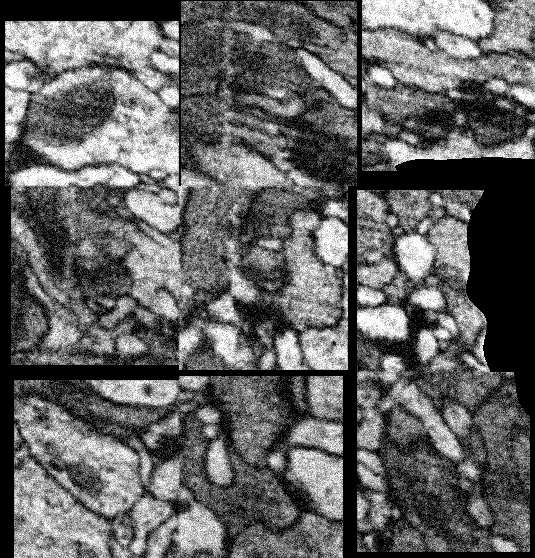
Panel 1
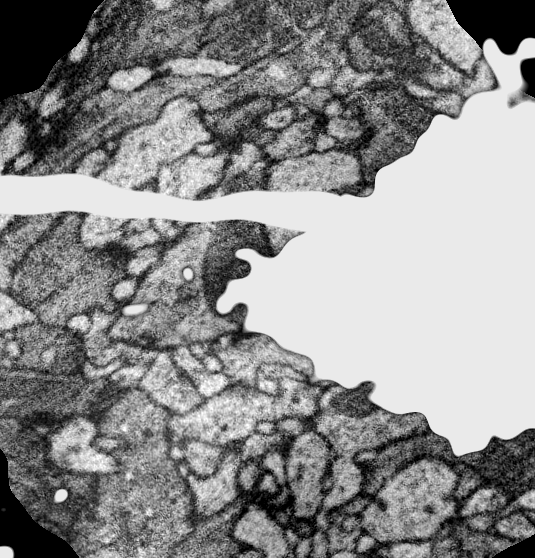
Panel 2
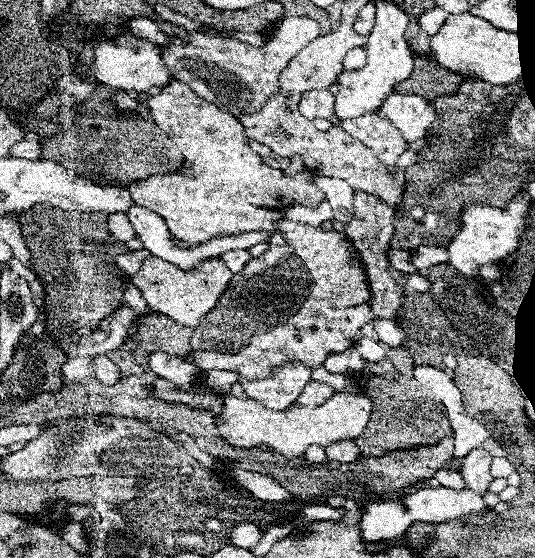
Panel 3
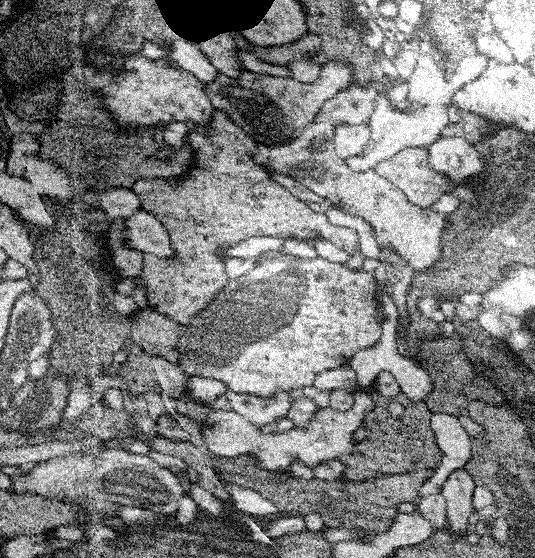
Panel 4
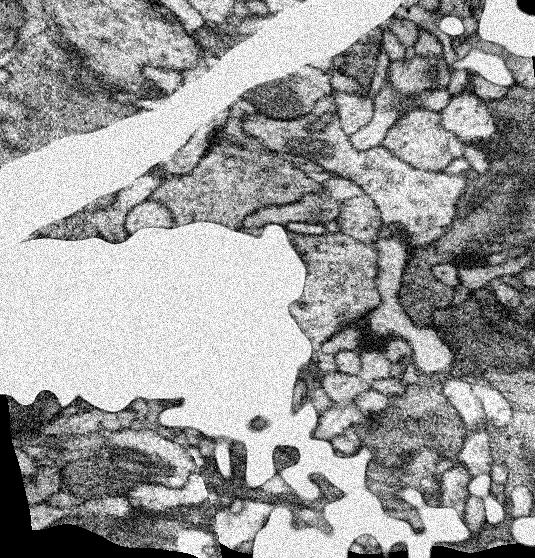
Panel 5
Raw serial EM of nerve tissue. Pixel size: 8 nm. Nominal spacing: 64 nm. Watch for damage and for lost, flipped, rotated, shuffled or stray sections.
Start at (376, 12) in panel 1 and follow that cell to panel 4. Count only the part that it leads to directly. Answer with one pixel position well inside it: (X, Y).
(227, 435)

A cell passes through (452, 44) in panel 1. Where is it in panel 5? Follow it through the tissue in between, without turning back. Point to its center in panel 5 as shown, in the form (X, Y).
(351, 443)

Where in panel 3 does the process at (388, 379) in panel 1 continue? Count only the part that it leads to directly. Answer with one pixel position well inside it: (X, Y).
(385, 141)

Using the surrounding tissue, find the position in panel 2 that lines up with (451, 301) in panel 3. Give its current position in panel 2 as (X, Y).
(50, 388)

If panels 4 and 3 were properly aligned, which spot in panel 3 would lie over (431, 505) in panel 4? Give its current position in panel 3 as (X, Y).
(449, 483)

